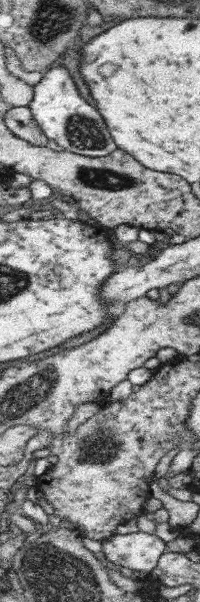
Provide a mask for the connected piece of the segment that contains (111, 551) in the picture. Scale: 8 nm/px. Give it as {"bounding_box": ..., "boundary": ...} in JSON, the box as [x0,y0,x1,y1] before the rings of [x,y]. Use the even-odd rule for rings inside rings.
{"bounding_box":[101,533,167,573],"boundary":[[[152,533],[116,534],[101,543],[105,557],[126,572],[151,573],[160,563],[167,542]]]}

